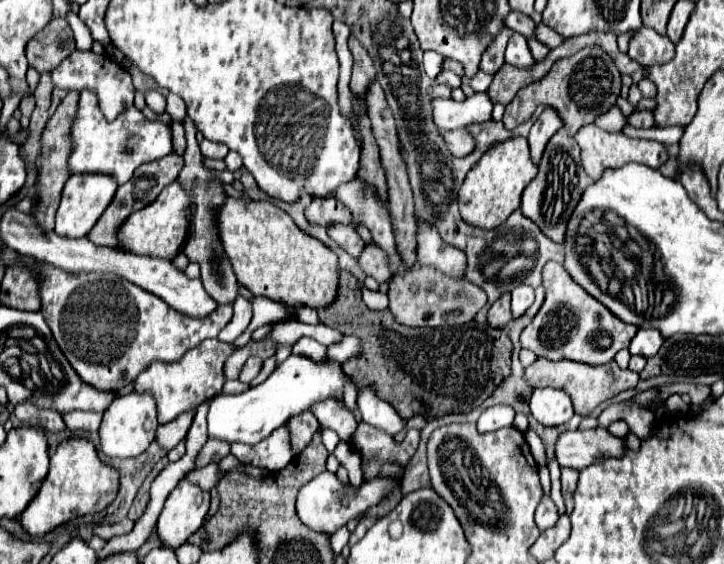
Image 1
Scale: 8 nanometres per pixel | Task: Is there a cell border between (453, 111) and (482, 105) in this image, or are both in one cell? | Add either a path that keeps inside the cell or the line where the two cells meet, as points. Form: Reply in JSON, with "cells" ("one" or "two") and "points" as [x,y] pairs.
{"cells":"one","points":[[468,110]]}

